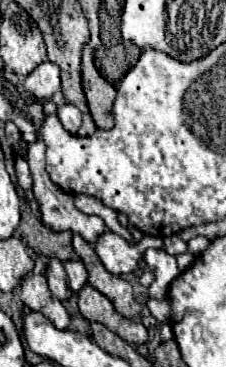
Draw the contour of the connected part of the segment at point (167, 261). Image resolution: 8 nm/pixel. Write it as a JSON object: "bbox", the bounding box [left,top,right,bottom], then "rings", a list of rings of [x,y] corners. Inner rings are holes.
{"bbox":[143,249,179,299],"rings":[[[147,249],[143,255],[147,267],[155,275],[151,287],[149,287],[149,297],[155,299],[165,299],[165,289],[169,289],[169,283],[179,275],[179,267],[173,255],[165,253],[165,249]]]}

